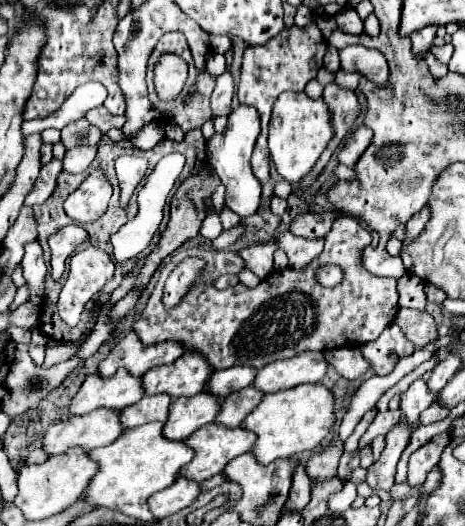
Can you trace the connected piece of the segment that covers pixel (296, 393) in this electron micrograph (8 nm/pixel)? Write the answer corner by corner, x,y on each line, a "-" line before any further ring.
305,383
293,387
291,391
263,395
261,403
243,419
243,427
257,435
251,449
257,463
269,465
277,459
289,459
303,451
315,449
333,427
335,421
333,405
335,405
333,393
321,383
313,383
313,385

